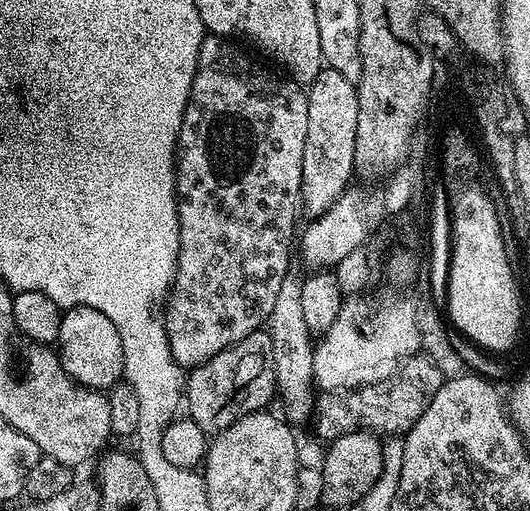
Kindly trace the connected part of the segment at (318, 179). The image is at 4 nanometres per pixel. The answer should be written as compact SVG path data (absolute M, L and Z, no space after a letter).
M330 69L320 71L318 80L310 84L307 91L307 104L309 105L309 119L311 121L311 179L307 179L307 187L301 187L299 194L307 191L307 195L335 195L338 200L344 198L345 193L339 187L347 191L348 187L343 183L343 175L347 174L347 167L355 169L355 152L351 150L351 127L357 127L357 105L359 104L359 93L356 84L350 83L341 73Z

